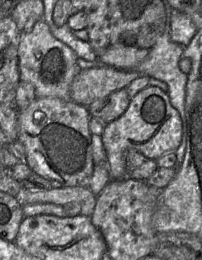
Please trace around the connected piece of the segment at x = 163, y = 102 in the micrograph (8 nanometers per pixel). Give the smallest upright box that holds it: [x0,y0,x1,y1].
[101,85,181,180]

